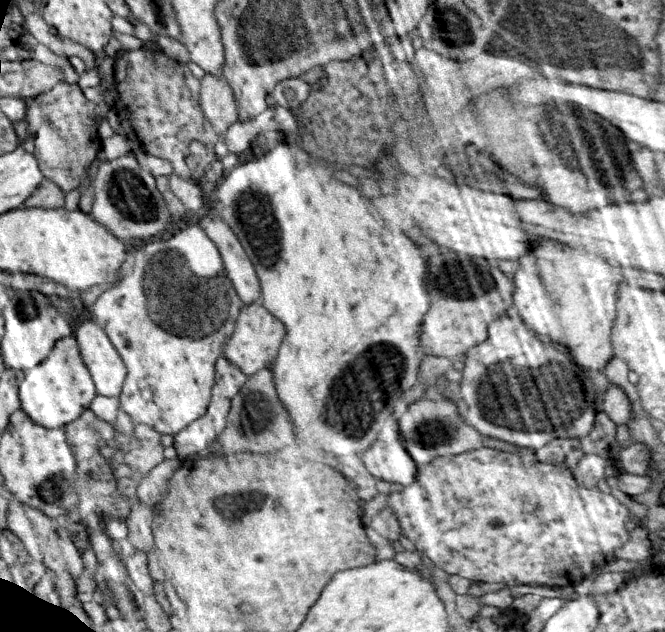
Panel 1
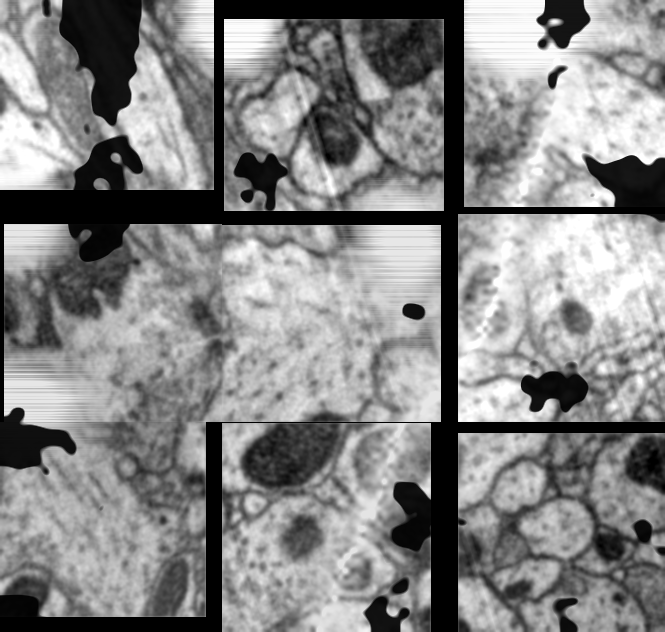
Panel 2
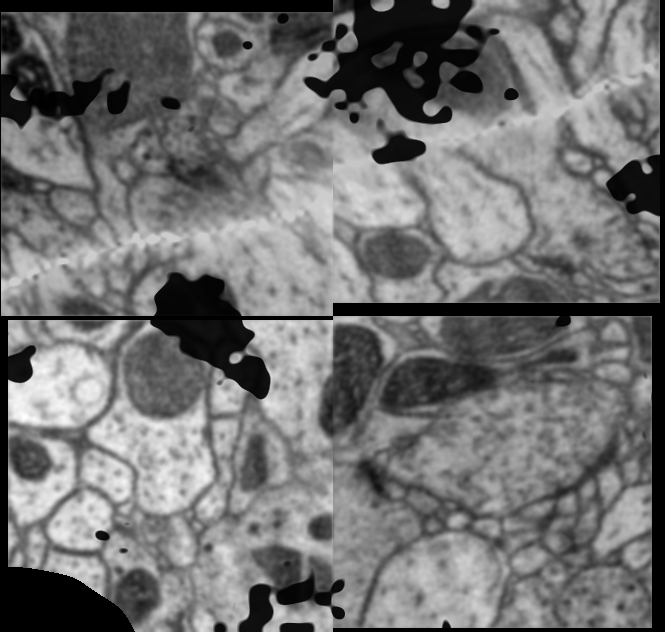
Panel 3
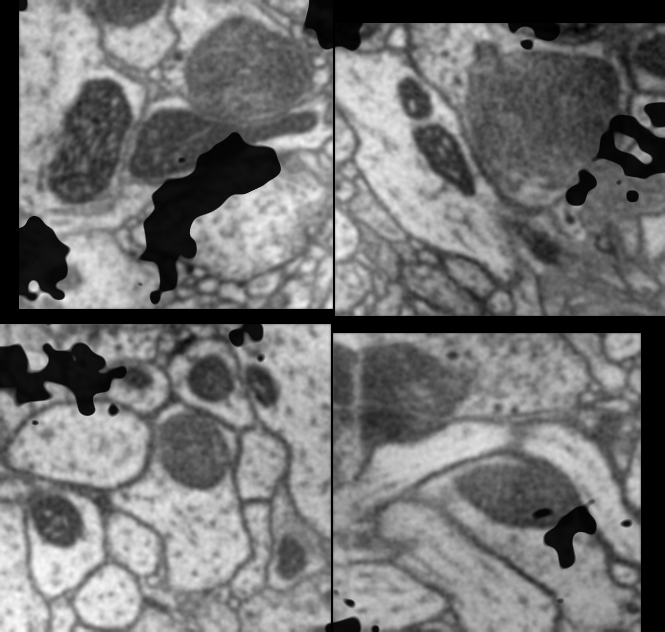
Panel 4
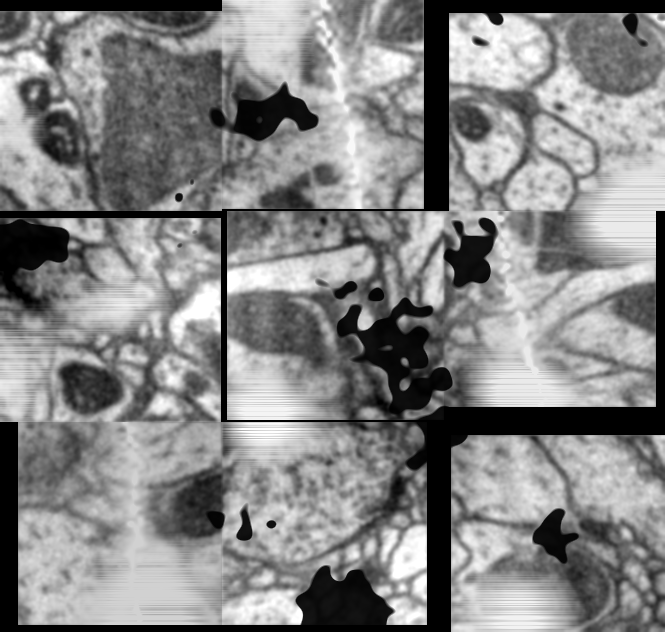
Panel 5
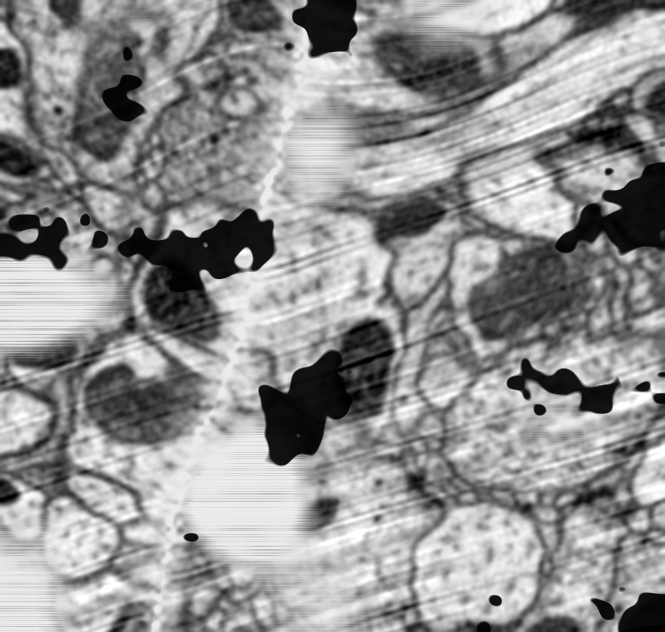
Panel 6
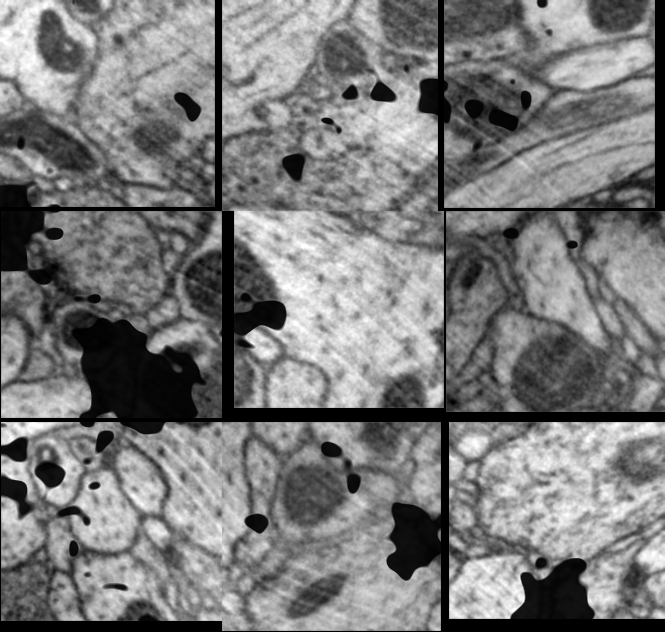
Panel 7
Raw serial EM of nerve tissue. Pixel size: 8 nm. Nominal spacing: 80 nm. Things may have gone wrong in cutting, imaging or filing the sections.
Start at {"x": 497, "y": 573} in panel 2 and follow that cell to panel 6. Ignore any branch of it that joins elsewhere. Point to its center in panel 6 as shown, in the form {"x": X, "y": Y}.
{"x": 20, "y": 506}

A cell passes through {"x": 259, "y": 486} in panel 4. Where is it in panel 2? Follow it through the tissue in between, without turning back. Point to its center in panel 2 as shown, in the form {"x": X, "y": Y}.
{"x": 409, "y": 374}

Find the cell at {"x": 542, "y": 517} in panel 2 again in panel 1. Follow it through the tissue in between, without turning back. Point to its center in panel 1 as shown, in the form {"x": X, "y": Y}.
{"x": 54, "y": 393}

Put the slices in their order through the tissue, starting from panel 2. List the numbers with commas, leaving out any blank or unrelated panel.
2, 7, 6, 1, 5, 3, 4

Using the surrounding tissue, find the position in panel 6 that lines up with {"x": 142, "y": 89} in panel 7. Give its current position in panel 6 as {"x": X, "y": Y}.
{"x": 71, "y": 87}

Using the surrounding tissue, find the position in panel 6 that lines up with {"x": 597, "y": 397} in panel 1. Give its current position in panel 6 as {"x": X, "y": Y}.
{"x": 579, "y": 254}

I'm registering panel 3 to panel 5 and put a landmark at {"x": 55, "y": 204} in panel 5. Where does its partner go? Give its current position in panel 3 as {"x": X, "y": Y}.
{"x": 30, "y": 139}

